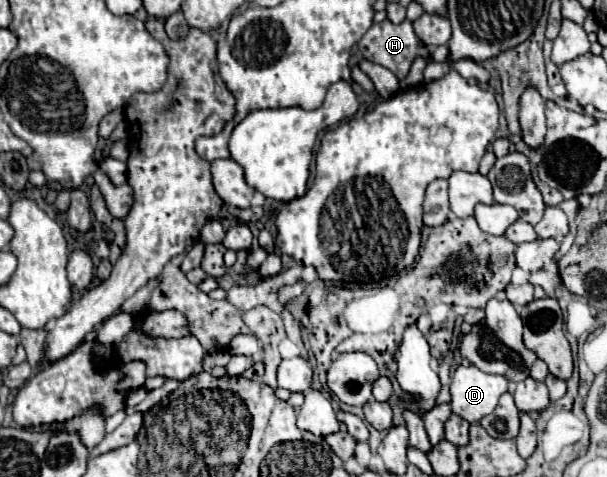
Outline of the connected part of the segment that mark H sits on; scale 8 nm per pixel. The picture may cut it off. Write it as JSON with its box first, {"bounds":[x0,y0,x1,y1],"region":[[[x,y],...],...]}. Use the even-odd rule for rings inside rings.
{"bounds":[359,20,429,80],"region":[[[389,20],[377,22],[359,42],[359,50],[365,60],[385,66],[399,80],[409,74],[409,68],[417,56],[429,56],[427,46],[419,42],[409,20],[403,20],[401,24],[393,24]]]}

